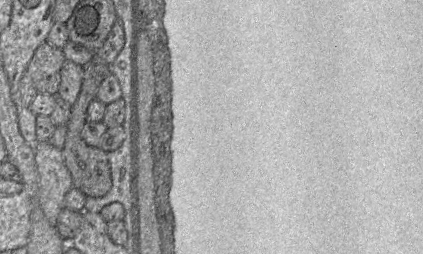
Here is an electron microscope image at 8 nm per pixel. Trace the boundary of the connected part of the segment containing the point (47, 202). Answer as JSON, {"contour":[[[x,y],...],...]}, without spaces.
{"contour":[[[48,141],[36,142],[34,150],[39,174],[38,205],[48,221],[56,226],[58,216],[64,208],[64,198],[73,187],[72,178],[62,150]]]}

